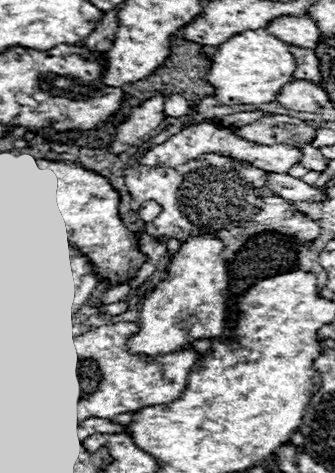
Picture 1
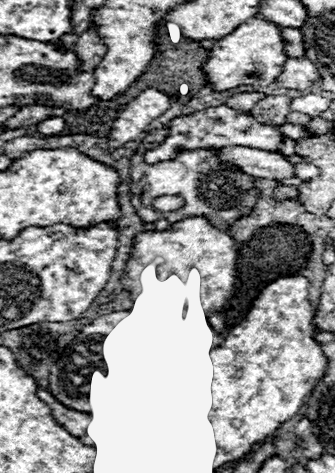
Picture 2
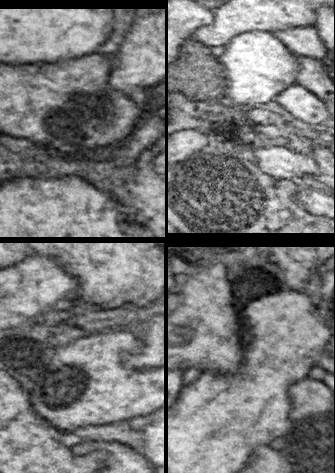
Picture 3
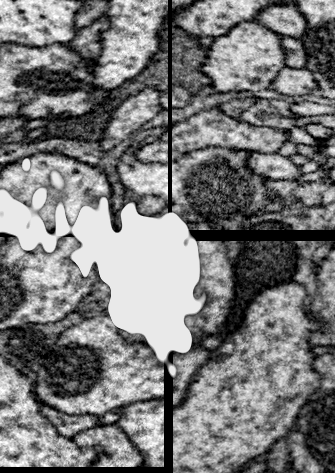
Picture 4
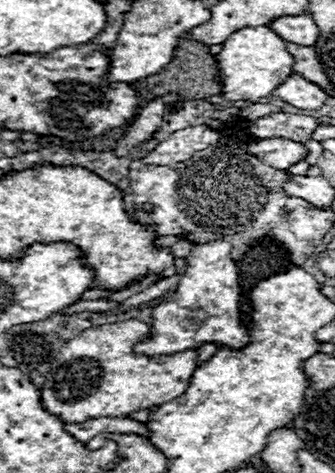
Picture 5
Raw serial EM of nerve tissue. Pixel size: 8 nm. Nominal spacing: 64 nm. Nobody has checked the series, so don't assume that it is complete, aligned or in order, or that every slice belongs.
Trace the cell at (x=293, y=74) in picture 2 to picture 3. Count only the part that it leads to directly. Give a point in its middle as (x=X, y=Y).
(x=305, y=106)

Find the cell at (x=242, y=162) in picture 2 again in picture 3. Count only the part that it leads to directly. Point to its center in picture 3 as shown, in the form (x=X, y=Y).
(x=318, y=202)

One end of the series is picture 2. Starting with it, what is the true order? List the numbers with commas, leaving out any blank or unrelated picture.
2, 4, 1, 5, 3

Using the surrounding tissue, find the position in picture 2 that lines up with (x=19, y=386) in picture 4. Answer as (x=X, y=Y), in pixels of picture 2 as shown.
(x=32, y=386)

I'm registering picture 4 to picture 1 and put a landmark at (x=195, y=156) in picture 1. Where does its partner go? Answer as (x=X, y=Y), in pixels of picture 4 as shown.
(x=199, y=147)

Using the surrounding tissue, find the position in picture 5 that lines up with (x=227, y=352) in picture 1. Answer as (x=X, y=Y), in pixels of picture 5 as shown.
(x=229, y=351)

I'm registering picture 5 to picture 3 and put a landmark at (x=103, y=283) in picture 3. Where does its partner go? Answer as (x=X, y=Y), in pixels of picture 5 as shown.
(x=114, y=275)

